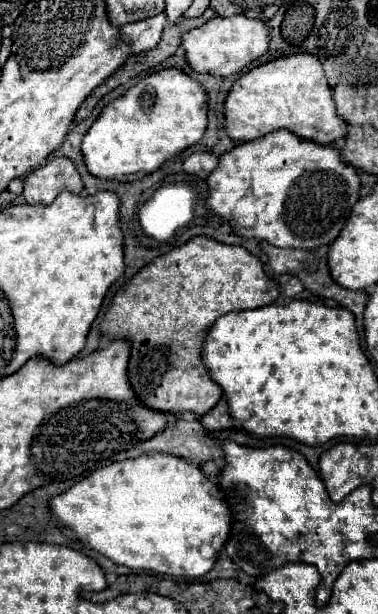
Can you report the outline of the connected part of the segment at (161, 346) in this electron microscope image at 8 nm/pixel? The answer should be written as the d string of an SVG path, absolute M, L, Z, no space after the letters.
M198 235L192 237L188 243L184 243L182 247L176 247L160 255L146 267L142 267L140 273L136 273L132 281L128 281L124 289L116 293L110 309L104 315L100 329L102 335L110 339L128 339L132 343L128 375L136 395L148 407L168 413L192 411L196 415L204 415L222 397L222 389L216 385L216 381L212 381L202 361L202 343L208 329L214 325L218 317L226 313L258 309L274 303L278 297L280 285L266 275L264 265L258 257L254 257L240 245L226 245L210 237Z

